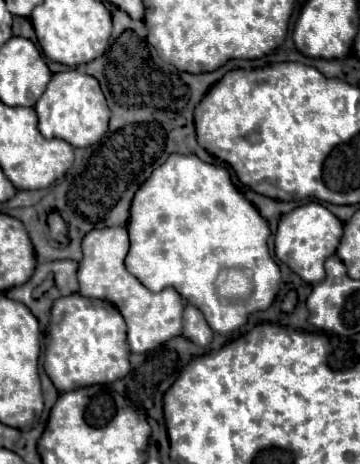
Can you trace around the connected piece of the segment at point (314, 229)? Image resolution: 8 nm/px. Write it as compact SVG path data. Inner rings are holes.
M317 202L303 204L279 220L279 228L275 234L275 256L287 264L301 280L307 284L317 284L325 276L325 260L335 254L339 240L343 236L343 224L335 214L331 214L325 206Z

